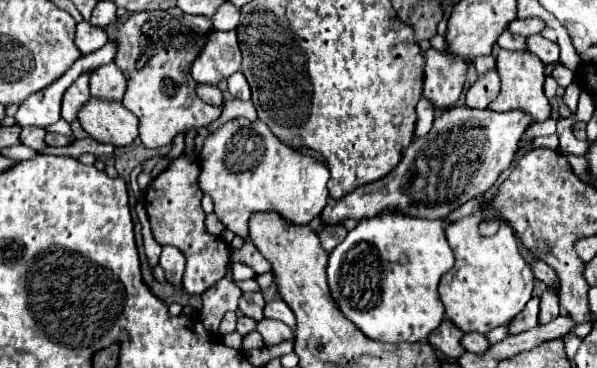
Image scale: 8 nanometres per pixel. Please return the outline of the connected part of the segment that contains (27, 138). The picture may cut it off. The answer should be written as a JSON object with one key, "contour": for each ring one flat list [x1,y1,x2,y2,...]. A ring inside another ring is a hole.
{"contour":[[31,127,31,130,21,131,20,140,23,144,37,151,46,147,46,143,44,142,45,135,45,129,39,127]]}

